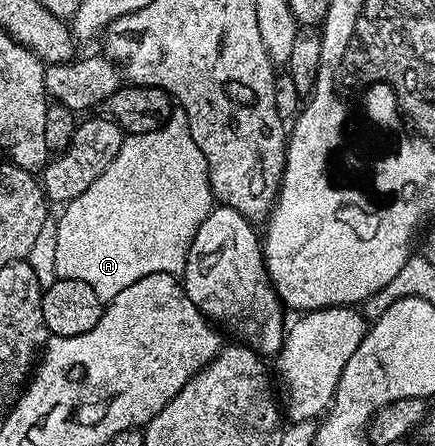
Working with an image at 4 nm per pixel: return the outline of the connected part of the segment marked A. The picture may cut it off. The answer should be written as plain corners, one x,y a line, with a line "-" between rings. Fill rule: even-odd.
175,110
156,131
139,136
127,135
123,139
120,154
112,158
108,170
104,170
104,174
100,174
100,178
96,178
96,182
92,182
92,186
80,194
80,198
71,200
61,209
58,228
53,219
48,218
44,222
32,245
28,262
42,289
52,286
52,282
58,279
76,278
76,282
88,282
98,297
108,302
116,298
120,290
128,290
132,282
140,282
140,278
148,274
183,272
192,238
196,238
200,222
208,218
215,204
204,154
200,154
200,146
192,142
186,113

